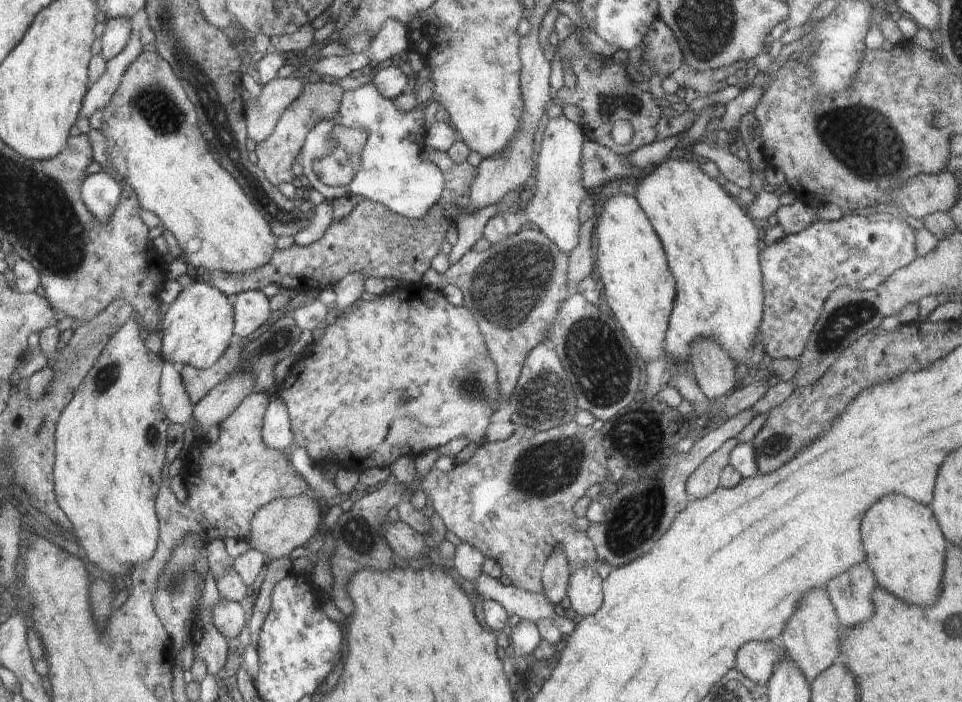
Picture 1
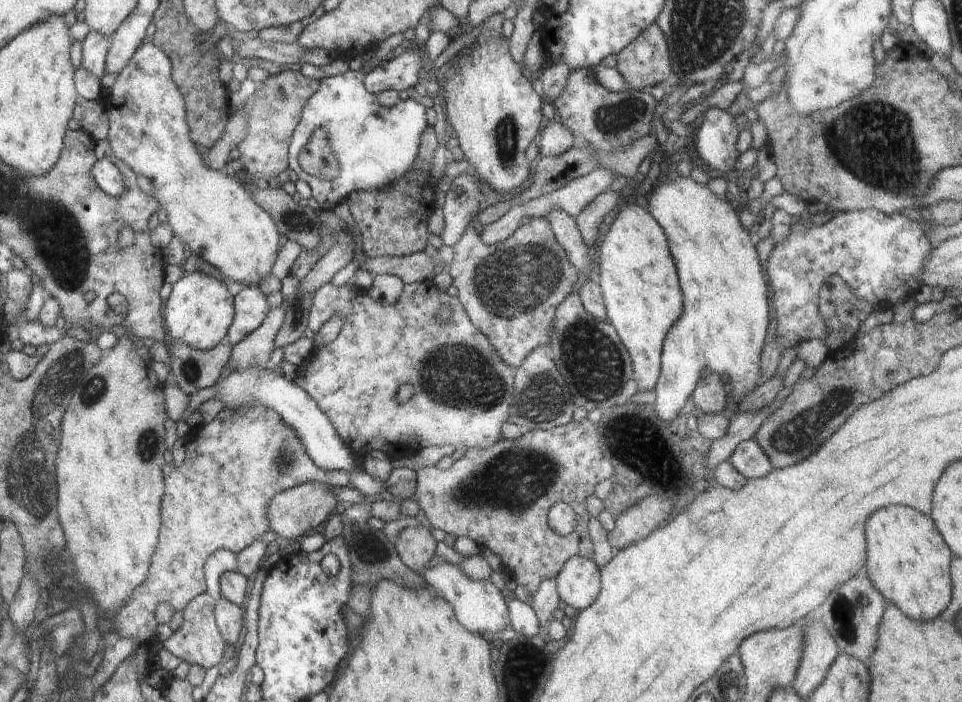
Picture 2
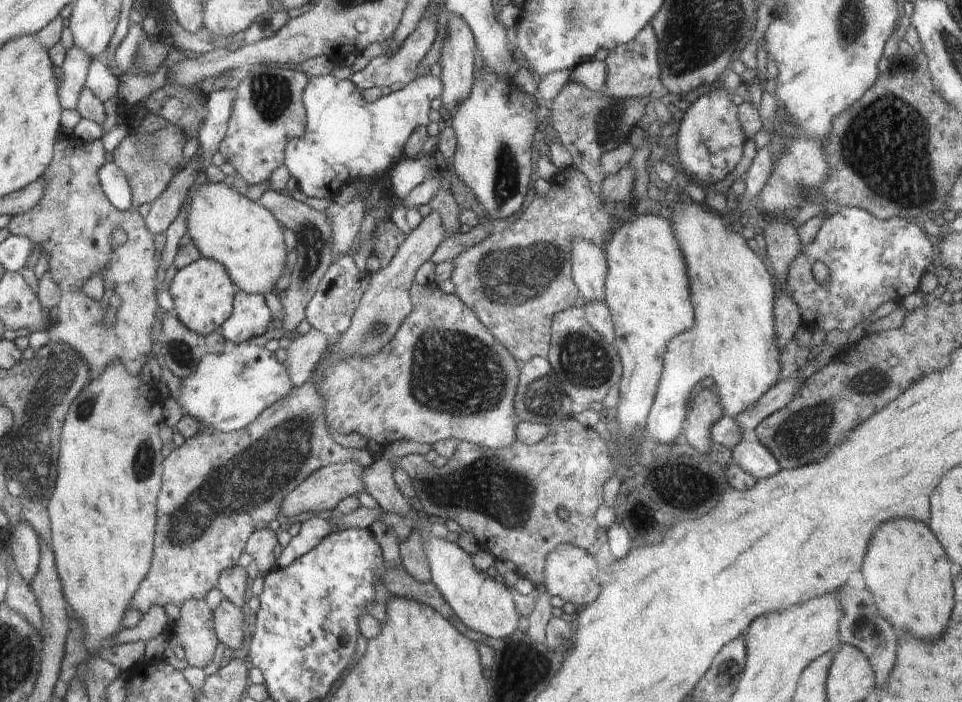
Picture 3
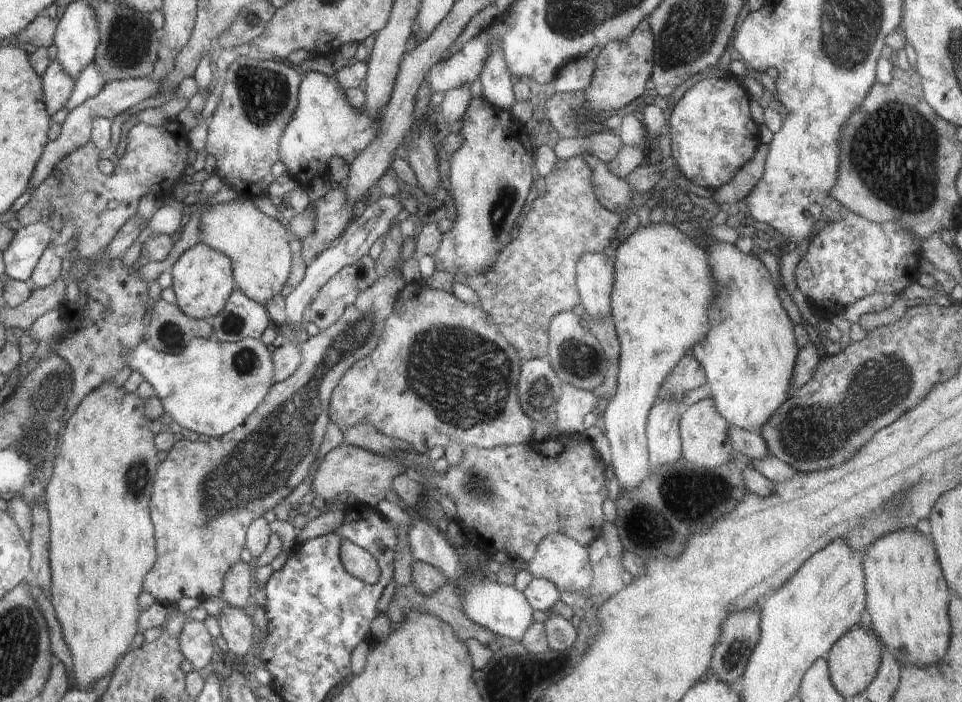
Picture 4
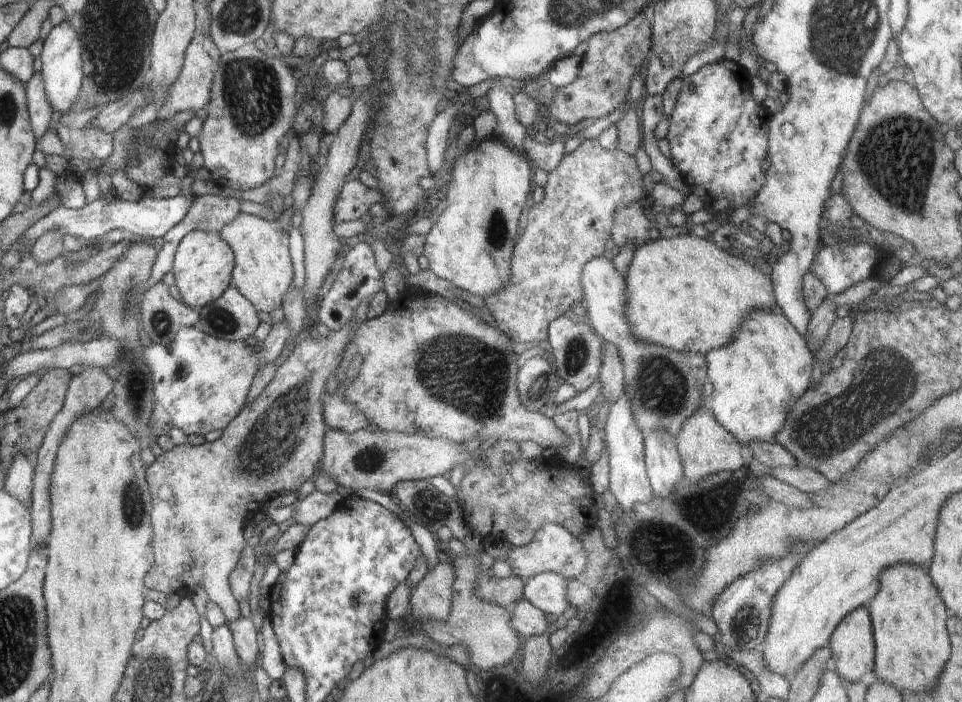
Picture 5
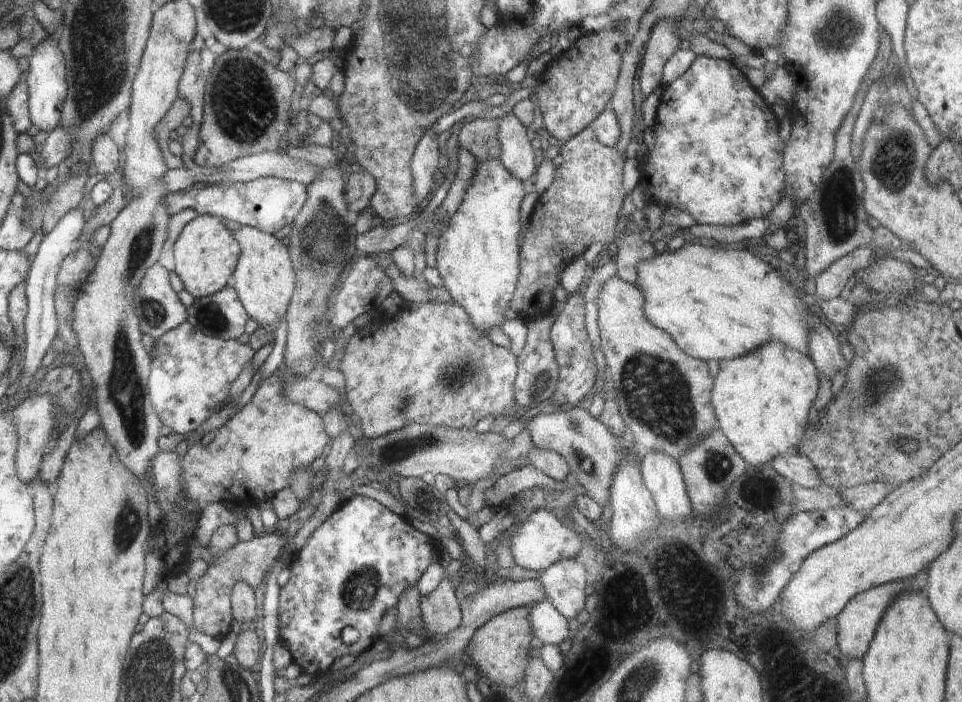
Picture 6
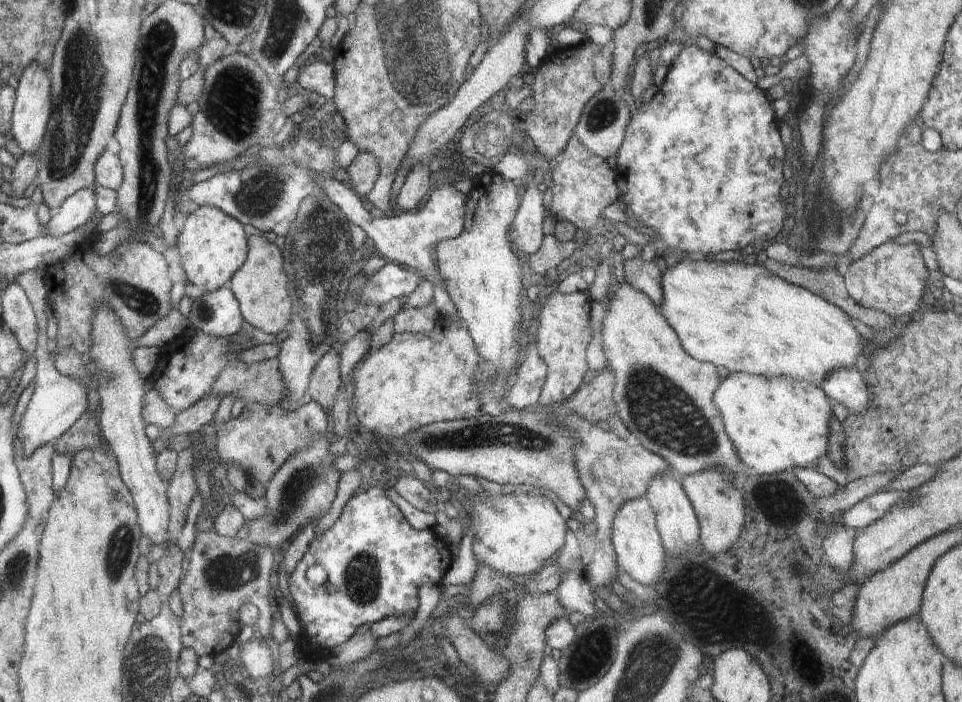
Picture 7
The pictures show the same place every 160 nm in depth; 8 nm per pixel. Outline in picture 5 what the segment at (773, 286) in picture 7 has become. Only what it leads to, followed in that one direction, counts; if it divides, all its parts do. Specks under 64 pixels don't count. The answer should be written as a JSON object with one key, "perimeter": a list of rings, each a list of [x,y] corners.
{"perimeter":[[[694,234],[678,235],[671,238],[660,237],[656,240],[648,238],[648,240],[638,244],[634,249],[633,258],[626,270],[626,276],[624,277],[626,283],[626,302],[623,313],[625,314],[626,322],[629,326],[630,334],[633,335],[633,339],[637,343],[643,343],[644,345],[658,345],[676,352],[698,352],[705,355],[712,349],[720,348],[733,337],[734,333],[737,333],[738,327],[741,325],[742,317],[745,317],[746,313],[749,313],[754,309],[776,305],[773,300],[773,288],[770,278],[766,278],[760,270],[754,268],[750,263],[744,263],[741,255],[737,253],[734,255],[726,253],[719,246],[716,246],[710,237],[701,238]]]}

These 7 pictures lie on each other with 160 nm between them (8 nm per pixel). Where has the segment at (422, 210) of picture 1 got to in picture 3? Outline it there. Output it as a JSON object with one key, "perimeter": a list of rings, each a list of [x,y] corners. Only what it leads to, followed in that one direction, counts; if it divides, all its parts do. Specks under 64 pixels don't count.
{"perimeter":[[[332,73],[311,76],[309,86],[304,90],[307,112],[304,136],[293,138],[285,150],[285,163],[290,176],[296,178],[300,190],[306,196],[332,199],[340,192],[342,186],[349,182],[364,181],[389,171],[398,160],[405,158],[407,143],[410,142],[415,130],[422,125],[426,127],[426,124],[430,124],[430,118],[428,118],[430,108],[424,108],[424,98],[430,102],[431,98],[440,96],[442,91],[442,81],[429,73],[425,78],[416,77],[402,90],[392,91],[370,102],[365,100],[362,90],[350,79],[340,80]]]}

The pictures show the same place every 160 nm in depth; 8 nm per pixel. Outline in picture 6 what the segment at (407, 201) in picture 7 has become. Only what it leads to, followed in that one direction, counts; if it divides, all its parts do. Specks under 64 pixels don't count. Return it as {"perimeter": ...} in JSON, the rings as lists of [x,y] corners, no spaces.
{"perimeter":[[[426,130],[425,136],[418,141],[417,149],[413,152],[411,170],[415,180],[415,195],[420,198],[425,198],[430,194],[433,188],[434,180],[432,175],[438,168],[438,135],[433,130]]]}

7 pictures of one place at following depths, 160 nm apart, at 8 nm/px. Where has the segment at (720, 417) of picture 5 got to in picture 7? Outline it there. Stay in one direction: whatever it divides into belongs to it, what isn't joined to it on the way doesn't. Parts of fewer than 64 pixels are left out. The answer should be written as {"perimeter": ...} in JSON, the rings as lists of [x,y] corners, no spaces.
{"perimeter":[[[730,373],[713,396],[726,434],[748,474],[776,474],[817,463],[827,453],[833,402],[813,382],[792,377]]]}

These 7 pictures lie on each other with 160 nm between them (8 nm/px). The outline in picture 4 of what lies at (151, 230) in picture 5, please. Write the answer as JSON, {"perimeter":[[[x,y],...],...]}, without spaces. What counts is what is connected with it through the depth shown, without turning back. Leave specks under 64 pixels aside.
{"perimeter":[[[48,221],[21,226],[2,252],[6,275],[24,282],[31,278],[35,264],[54,237],[55,232]]]}

